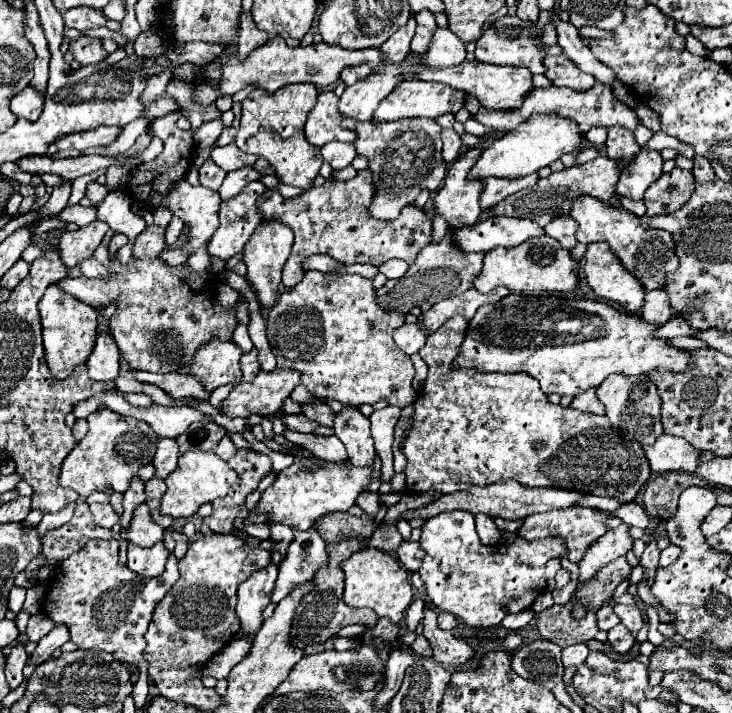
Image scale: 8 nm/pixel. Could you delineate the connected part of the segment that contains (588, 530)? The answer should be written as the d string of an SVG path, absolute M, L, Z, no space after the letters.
M574 506L574 508L568 508L568 510L558 510L558 512L548 512L548 514L530 514L528 518L522 520L522 526L518 528L516 534L526 538L526 540L540 540L540 538L550 538L550 536L562 538L564 546L568 550L568 560L578 562L584 556L586 548L596 538L600 538L604 532L608 532L608 528L606 528L608 518L612 518L612 516L606 510Z

